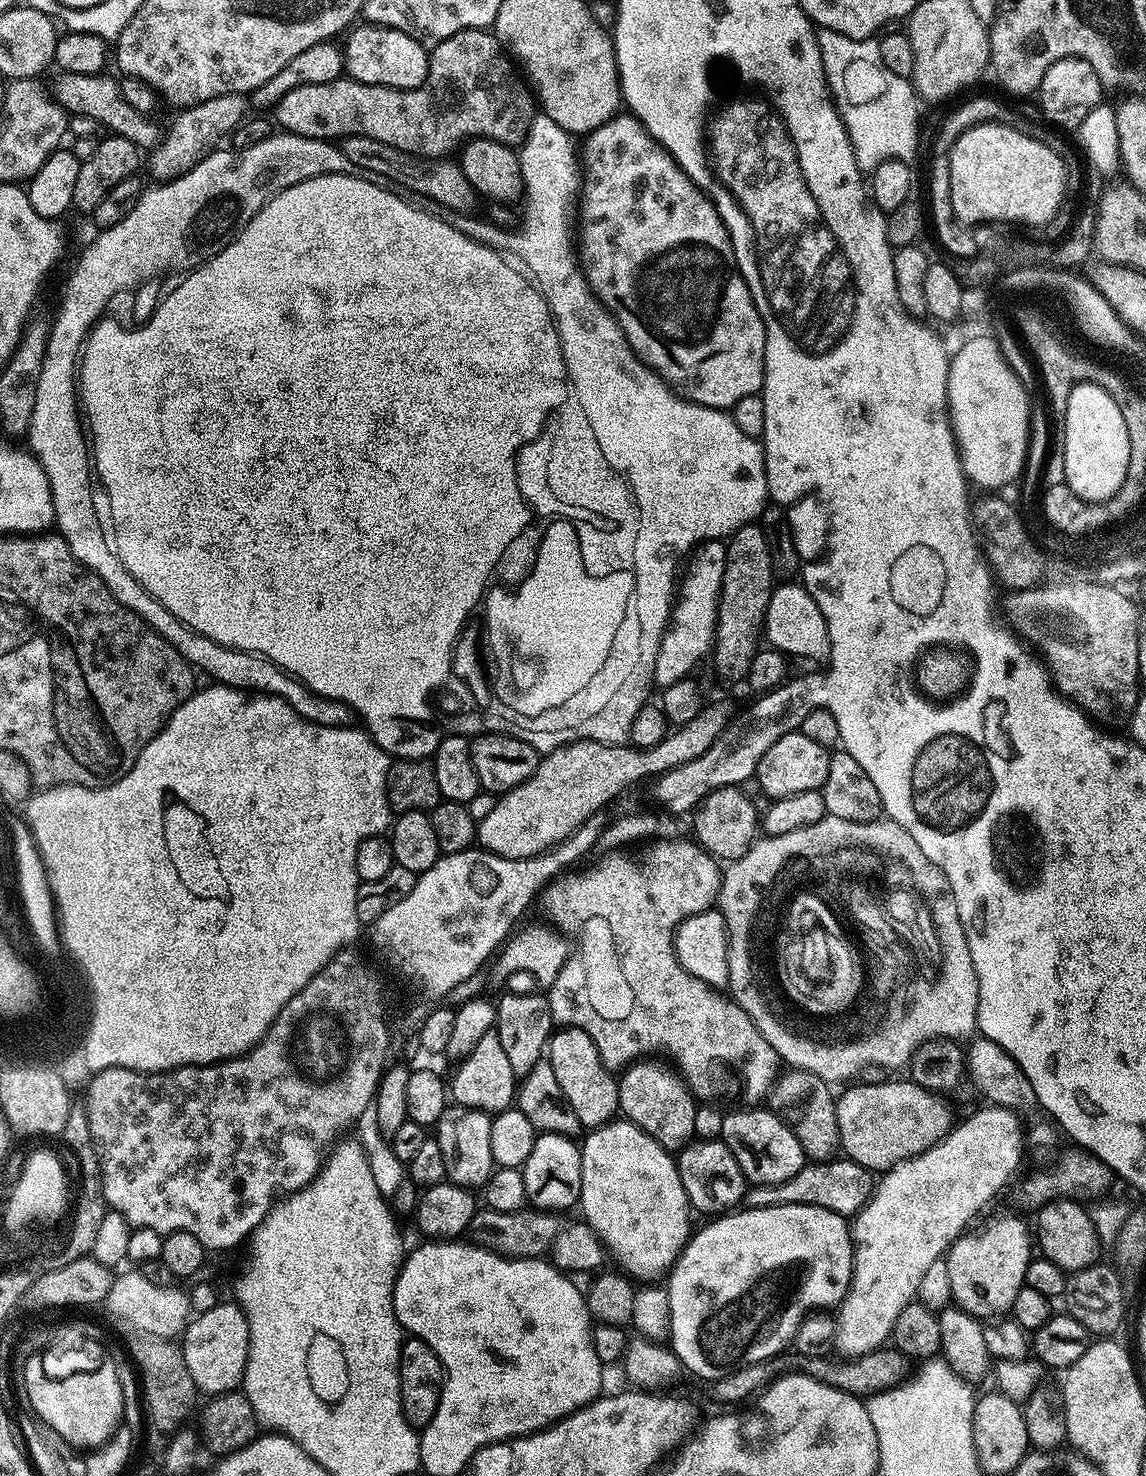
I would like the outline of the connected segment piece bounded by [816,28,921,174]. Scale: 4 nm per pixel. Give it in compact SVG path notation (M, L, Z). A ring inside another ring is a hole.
M821 28L816 33L816 41L822 54L828 88L848 131L861 172L870 174L887 160L915 161L916 147L920 144L921 105L909 77L886 70L879 39L855 40L846 38L846 34Z

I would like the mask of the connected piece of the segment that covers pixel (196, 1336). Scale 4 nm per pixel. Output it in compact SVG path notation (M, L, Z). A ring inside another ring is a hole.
M218 1302L212 1309L193 1315L182 1333L182 1347L186 1370L190 1370L190 1378L194 1378L201 1393L208 1392L209 1397L221 1396L243 1385L248 1361L248 1323L239 1304Z

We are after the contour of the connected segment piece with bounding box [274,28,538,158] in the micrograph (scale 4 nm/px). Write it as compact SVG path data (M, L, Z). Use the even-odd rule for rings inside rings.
M482 28L462 30L435 45L428 54L426 82L422 82L422 86L417 88L387 88L341 78L334 82L298 86L290 90L286 98L278 101L274 109L275 123L279 127L281 124L285 133L294 136L331 141L346 136L378 138L378 142L386 142L386 146L394 146L415 156L433 158L451 157L461 145L473 138L519 146L527 138L532 121L537 115L538 104L525 77L518 71L508 53L501 48L495 35Z

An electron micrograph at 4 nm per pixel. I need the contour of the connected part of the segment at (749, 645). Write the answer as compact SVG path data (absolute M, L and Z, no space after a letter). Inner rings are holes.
M759 523L742 526L732 533L724 549L724 573L720 587L720 600L716 603L716 638L710 649L710 661L716 672L724 680L743 681L750 670L750 662L761 647L760 632L765 631L764 620L774 587L773 556L768 546L766 534Z

